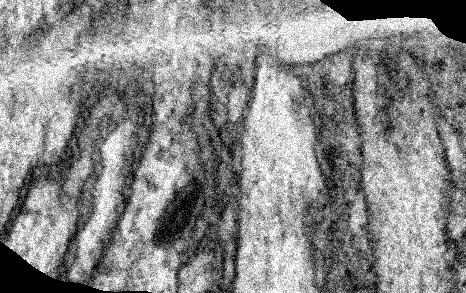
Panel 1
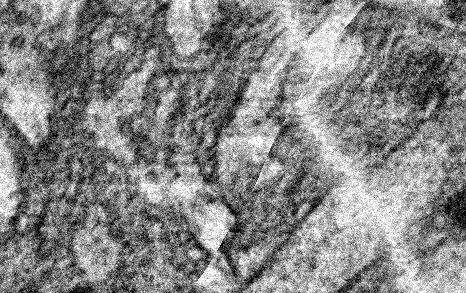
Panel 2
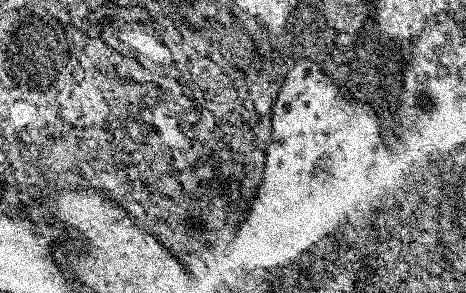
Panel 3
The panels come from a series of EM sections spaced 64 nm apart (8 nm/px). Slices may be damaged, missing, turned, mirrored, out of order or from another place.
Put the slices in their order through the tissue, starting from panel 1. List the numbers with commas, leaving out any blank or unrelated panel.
1, 2, 3

